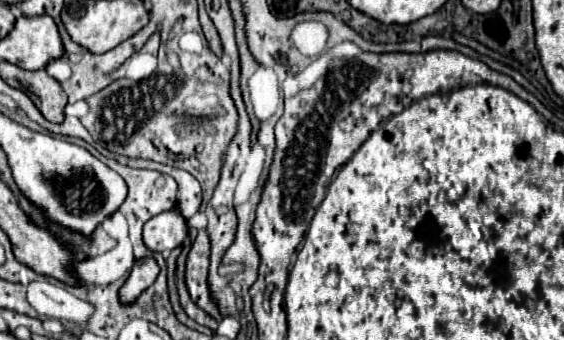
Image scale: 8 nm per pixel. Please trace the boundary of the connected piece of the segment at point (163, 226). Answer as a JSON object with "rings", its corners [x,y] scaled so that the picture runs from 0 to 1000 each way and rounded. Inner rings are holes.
{"rings":[[[289,624],[271,635],[254,665],[254,712],[268,741],[303,741],[307,729],[321,724],[332,700],[332,659],[328,641],[310,624]]]}

